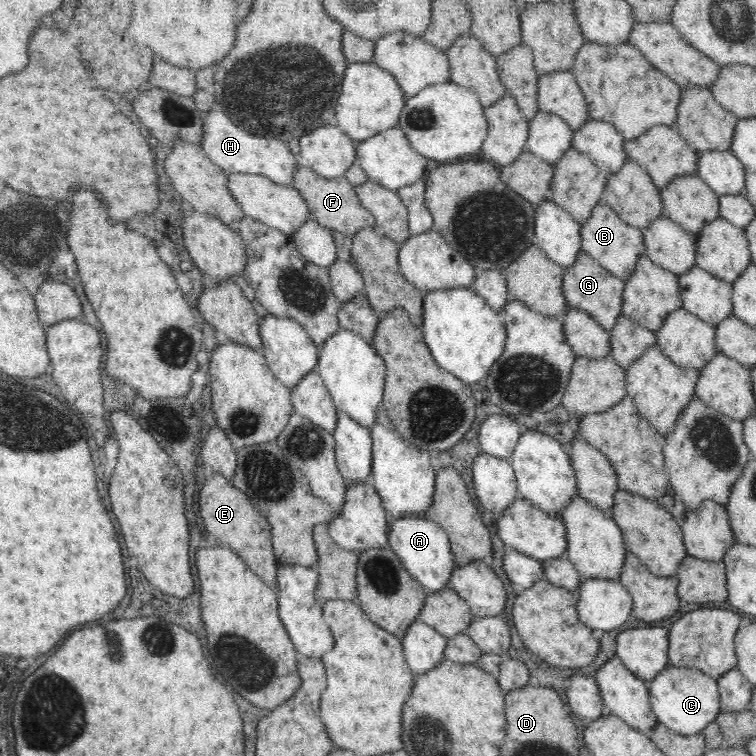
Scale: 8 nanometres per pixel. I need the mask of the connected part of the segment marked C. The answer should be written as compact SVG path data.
M669 665L646 683L649 703L658 722L682 736L701 733L722 709L717 680L697 668Z

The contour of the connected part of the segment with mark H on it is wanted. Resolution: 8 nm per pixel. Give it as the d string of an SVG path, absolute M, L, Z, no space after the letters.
M217 107L201 114L202 128L200 143L206 156L220 168L228 173L260 174L275 181L276 184L292 187L292 174L296 166L300 165L298 155L292 154L287 141L269 139L253 135L250 131L236 126L228 115Z

